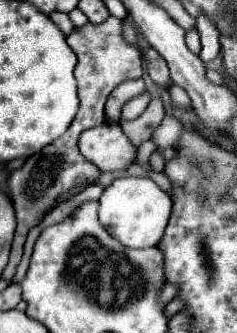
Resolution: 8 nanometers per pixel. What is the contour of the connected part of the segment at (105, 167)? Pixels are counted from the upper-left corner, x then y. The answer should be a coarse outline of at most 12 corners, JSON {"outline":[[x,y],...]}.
{"outline":[[119,125],[87,129],[85,159],[101,171],[123,171],[137,147]]}

